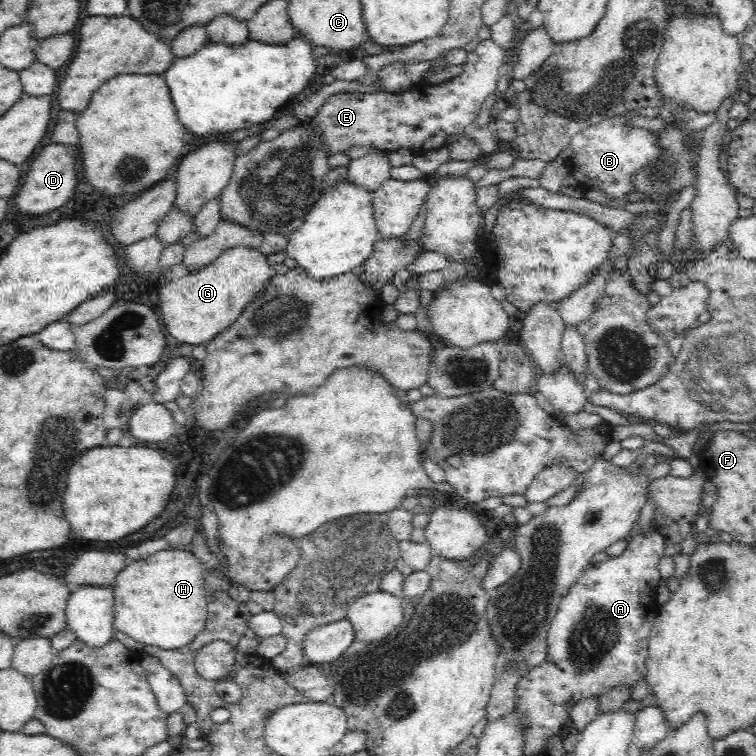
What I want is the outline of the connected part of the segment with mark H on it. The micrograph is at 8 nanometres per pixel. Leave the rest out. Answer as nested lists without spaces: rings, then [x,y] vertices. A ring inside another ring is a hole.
[[[160,550],[121,570],[112,586],[115,595],[113,627],[142,644],[174,650],[190,644],[208,618],[202,564],[184,550]]]

